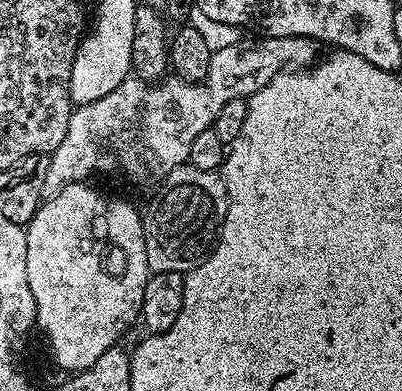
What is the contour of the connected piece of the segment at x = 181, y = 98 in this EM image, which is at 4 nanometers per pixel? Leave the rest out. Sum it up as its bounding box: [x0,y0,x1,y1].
[44,36,318,196]

